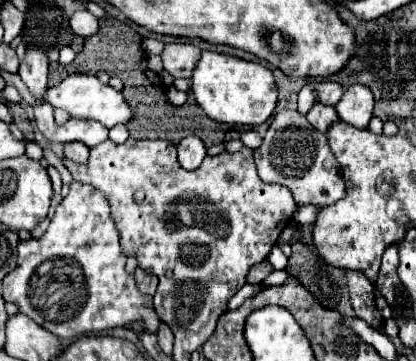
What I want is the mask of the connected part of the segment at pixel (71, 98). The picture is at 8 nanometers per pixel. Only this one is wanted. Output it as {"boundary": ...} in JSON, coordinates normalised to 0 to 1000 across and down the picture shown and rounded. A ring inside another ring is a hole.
{"boundary":[[[168,205],[163,216],[154,216],[139,238],[115,244],[115,255],[106,260],[106,271],[130,294],[130,299],[149,299],[159,305],[168,321],[197,321],[197,327],[216,327],[216,332],[236,332],[245,338],[255,355],[274,355],[279,343],[308,343],[322,327],[322,305],[313,299],[313,288],[298,277],[293,255],[274,249],[269,238],[240,227],[231,211],[216,205]]]}

